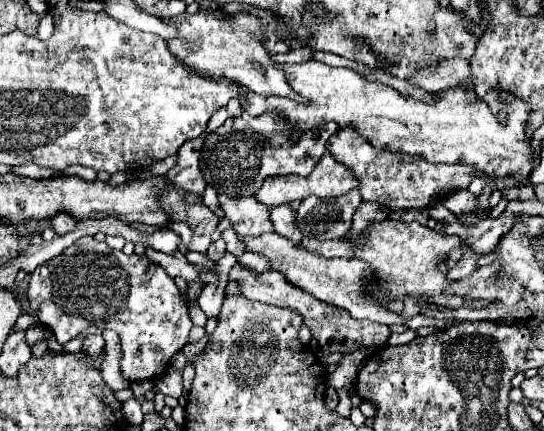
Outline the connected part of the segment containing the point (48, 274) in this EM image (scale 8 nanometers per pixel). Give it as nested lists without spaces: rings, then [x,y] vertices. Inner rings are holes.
[[[81,237],[55,259],[39,265],[31,273],[27,297],[39,323],[49,327],[59,343],[71,341],[91,325],[107,325],[109,329],[117,331],[123,345],[121,373],[127,381],[161,377],[167,371],[171,357],[185,347],[189,331],[193,327],[187,303],[181,299],[179,287],[163,271],[163,267],[151,263],[147,257],[139,257],[135,253],[125,255],[123,251],[115,251],[105,241],[95,241],[93,237]]]

